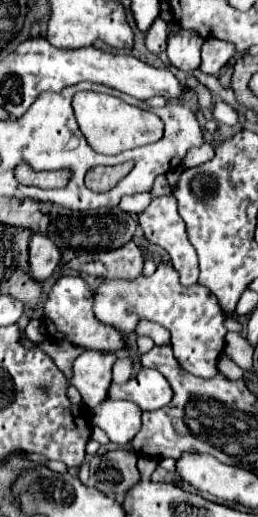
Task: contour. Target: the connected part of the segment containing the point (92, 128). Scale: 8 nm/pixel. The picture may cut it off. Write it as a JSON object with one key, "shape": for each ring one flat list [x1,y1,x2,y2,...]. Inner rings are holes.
{"shape":[[80,91,74,95,72,107,75,117,78,119,80,131,84,133,84,137,88,139,92,149,96,149,104,155,106,153,116,155,120,151,128,151,128,149,134,149,134,147,154,143,164,133,162,121,152,111,132,107,132,105,124,103,122,99,110,97,106,93]]}

